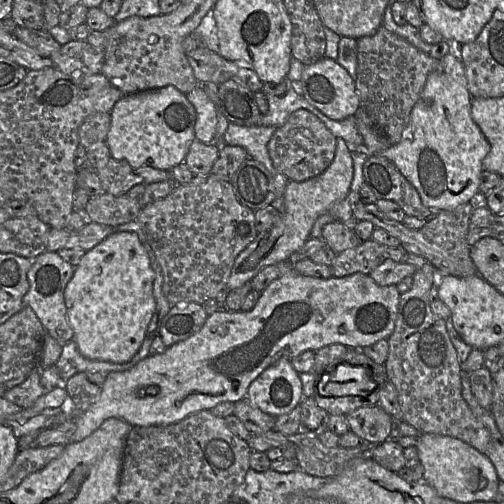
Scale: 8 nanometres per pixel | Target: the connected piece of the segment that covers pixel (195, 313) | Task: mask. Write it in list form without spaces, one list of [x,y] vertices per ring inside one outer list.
[[[187,302],[171,306],[160,321],[158,335],[167,348],[171,347],[198,333],[207,318],[207,312],[198,303]]]

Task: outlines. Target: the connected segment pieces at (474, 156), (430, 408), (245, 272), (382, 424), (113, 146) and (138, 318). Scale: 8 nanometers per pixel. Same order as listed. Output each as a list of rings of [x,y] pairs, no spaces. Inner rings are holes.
[[[447,53],[428,75],[420,98],[410,114],[402,139],[374,154],[364,145],[357,147],[368,157],[389,159],[420,195],[424,206],[449,211],[469,203],[479,194],[483,160],[490,144],[471,116],[471,96],[463,62]]]
[[[428,263],[412,278],[411,289],[399,298],[395,328],[387,339],[389,352],[384,364],[387,378],[398,392],[402,419],[420,433],[453,437],[486,455],[490,432],[463,399],[461,362],[445,320],[434,314],[430,306],[429,292],[438,281],[437,272]]]
[[[341,138],[336,139],[336,151],[330,166],[320,175],[306,181],[297,182],[289,181],[284,194],[284,208],[277,223],[264,233],[258,233],[255,240],[250,243],[236,258],[227,281],[227,289],[241,287],[250,282],[263,268],[288,261],[289,257],[297,251],[311,236],[312,228],[316,220],[323,214],[327,213],[329,208],[336,202],[344,199],[351,191],[353,179],[353,161],[351,151],[345,141]]]
[[[379,406],[358,408],[345,417],[351,432],[373,444],[390,438],[396,421]]]
[[[172,85],[124,95],[114,104],[110,114],[111,124],[105,142],[111,157],[126,161],[134,168],[171,170],[184,162],[195,139],[195,108],[184,93]]]
[[[134,232],[113,233],[93,249],[86,251],[64,290],[67,320],[74,332],[73,341],[84,357],[91,360],[126,363],[138,353],[155,313],[153,281],[154,271],[149,256]]]

